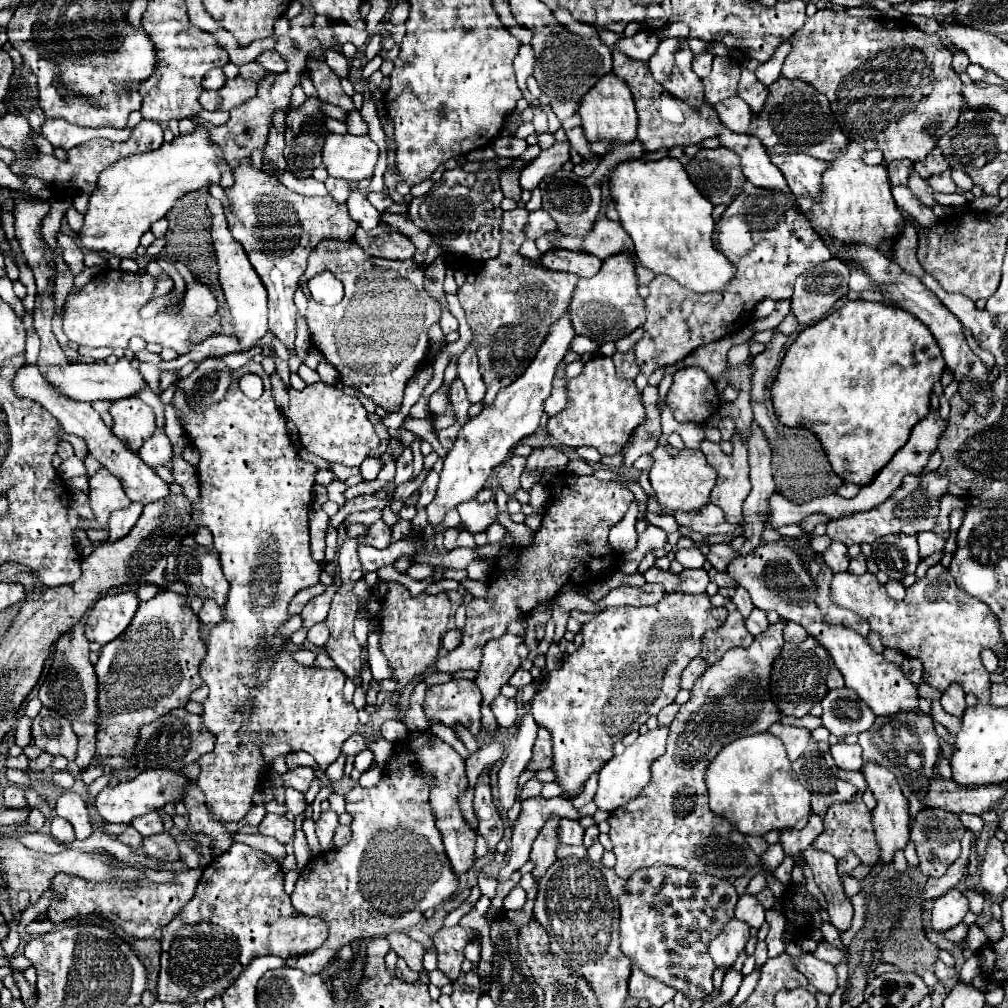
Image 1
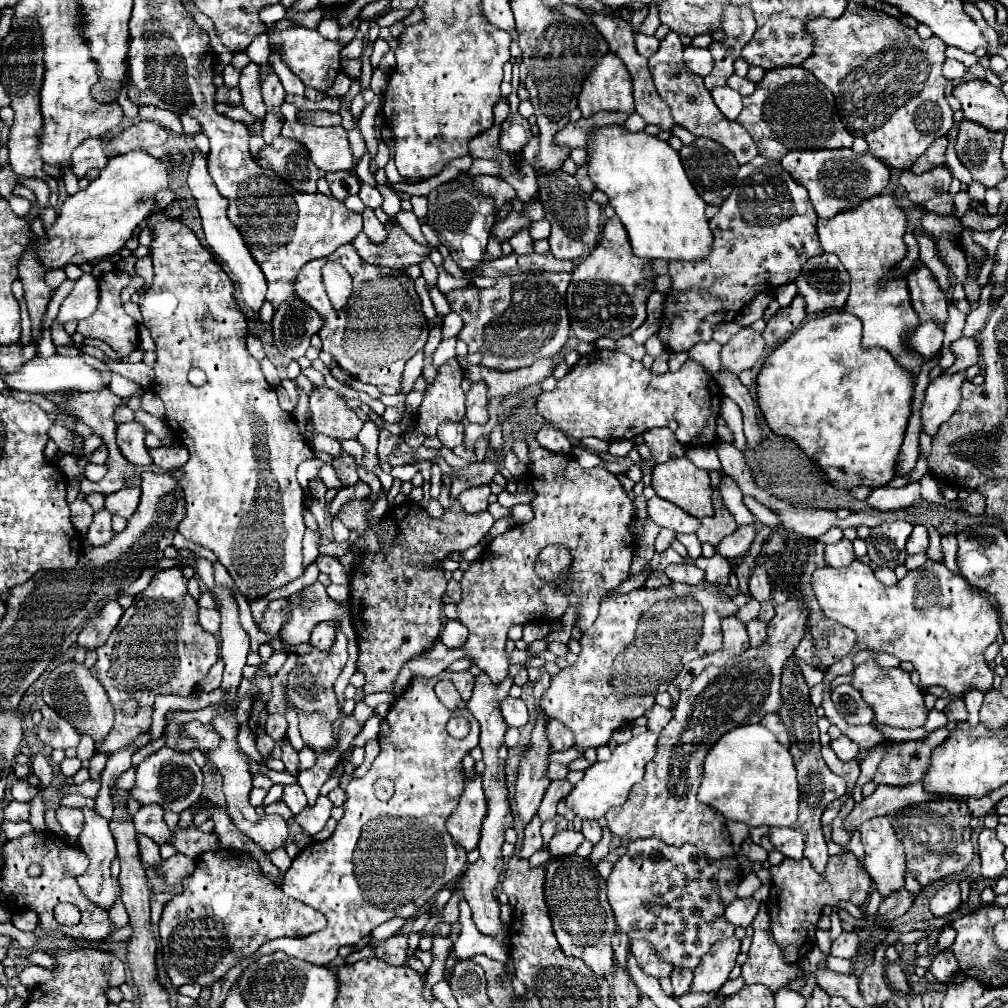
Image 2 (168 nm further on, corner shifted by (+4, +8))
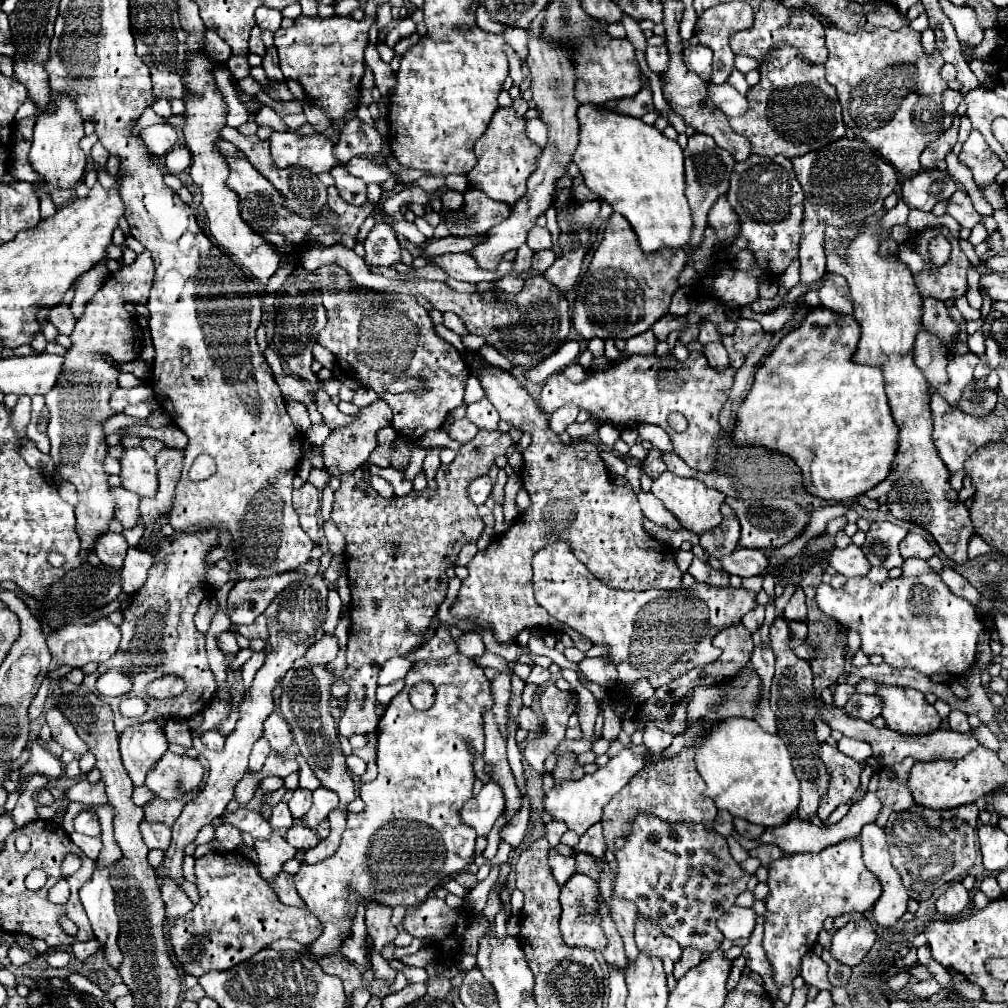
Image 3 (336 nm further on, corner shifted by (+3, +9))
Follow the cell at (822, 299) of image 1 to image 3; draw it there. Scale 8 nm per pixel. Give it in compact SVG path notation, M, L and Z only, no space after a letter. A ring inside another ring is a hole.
M827 273L825 285L819 289L821 305L843 315L851 315L853 303L851 303L851 293L847 287L847 281L841 275Z

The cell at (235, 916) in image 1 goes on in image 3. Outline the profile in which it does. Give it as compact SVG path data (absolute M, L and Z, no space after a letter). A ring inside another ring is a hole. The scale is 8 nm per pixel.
M239 851L209 853L197 859L195 875L201 895L199 903L185 919L167 921L173 951L189 975L201 977L213 969L231 969L283 937L309 945L323 931L319 919L311 911L283 905L269 883L259 877L255 865L249 859L243 859Z

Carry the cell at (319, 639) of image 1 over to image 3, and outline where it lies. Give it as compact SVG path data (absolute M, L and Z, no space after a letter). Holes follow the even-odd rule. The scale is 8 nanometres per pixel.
M321 637L307 653L305 653L305 659L311 661L311 663L323 663L327 665L329 661L333 661L339 653L339 647L337 647L337 639L335 637Z

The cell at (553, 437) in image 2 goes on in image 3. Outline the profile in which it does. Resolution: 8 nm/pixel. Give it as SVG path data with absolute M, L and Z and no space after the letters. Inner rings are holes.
M573 403L559 407L559 411L555 411L555 413L551 415L551 419L549 419L551 429L553 429L557 435L563 433L563 431L567 429L567 425L571 425L571 423L577 419L577 415L579 415L579 407L575 407Z

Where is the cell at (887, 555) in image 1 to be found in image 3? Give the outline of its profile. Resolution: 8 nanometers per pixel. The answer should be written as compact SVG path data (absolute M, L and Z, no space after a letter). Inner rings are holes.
M875 521L867 531L867 539L861 545L865 557L875 567L901 567L903 559L899 555L899 543L907 535L907 529L891 521Z

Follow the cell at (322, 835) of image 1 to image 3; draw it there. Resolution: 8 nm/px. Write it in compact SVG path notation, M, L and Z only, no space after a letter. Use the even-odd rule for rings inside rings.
M319 787L313 791L313 805L309 809L309 813L305 815L305 819L301 819L303 825L315 829L319 825L319 821L323 821L331 809L335 809L339 803L337 795L331 791L331 789L325 789L325 787Z

